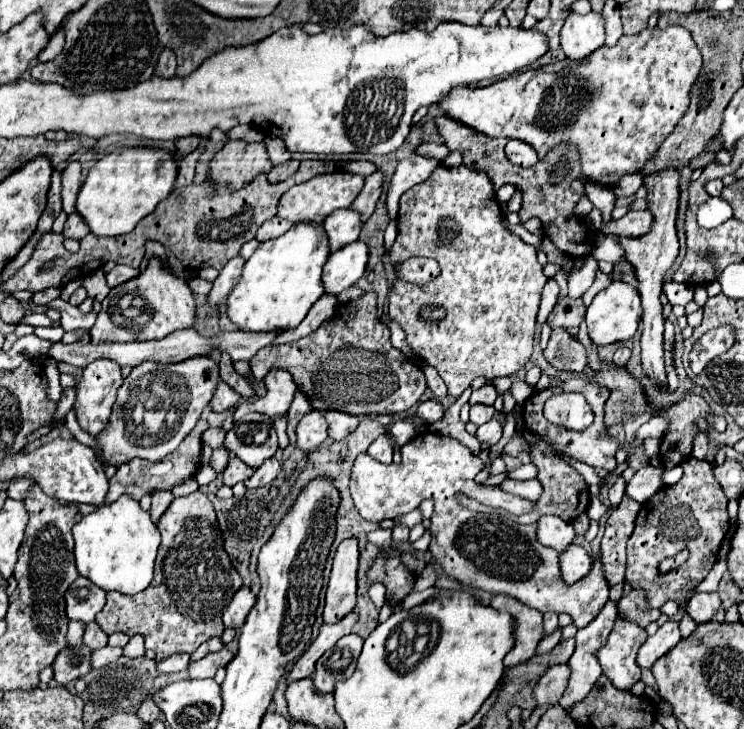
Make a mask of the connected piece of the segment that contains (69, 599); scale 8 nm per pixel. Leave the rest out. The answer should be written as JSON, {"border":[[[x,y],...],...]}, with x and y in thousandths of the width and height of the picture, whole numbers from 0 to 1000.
{"border":[[[106,790],[87,815],[87,826],[90,826],[87,840],[93,850],[112,850],[112,853],[128,850],[130,840],[136,840],[136,834],[141,831],[141,818],[144,818],[141,809],[125,804],[120,793]]]}

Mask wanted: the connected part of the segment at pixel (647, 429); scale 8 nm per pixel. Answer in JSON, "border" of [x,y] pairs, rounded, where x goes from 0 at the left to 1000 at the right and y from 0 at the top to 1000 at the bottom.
{"border":[[[884,571],[878,572],[858,588],[855,599],[862,601],[862,598],[867,598],[867,601],[888,602],[898,582],[899,579],[892,573],[886,573]]]}

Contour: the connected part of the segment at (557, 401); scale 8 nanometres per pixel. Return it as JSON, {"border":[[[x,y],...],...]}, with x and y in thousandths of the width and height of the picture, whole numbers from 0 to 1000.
{"border":[[[751,540],[738,546],[730,568],[741,582],[759,584],[762,590],[781,591],[797,582],[797,565],[778,540]]]}

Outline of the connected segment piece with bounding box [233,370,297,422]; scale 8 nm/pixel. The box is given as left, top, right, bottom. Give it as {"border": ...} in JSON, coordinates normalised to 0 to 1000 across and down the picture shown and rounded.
{"border":[[[364,508],[353,524],[359,529],[359,540],[343,554],[321,554],[313,567],[315,579],[323,578],[333,565],[348,565],[362,573],[372,573],[388,562],[388,554],[399,535],[394,519],[388,519],[383,508]]]}

